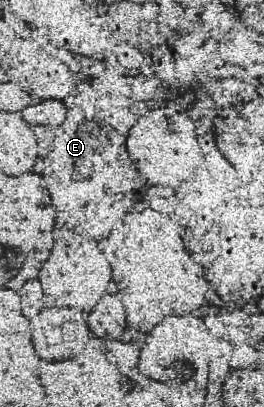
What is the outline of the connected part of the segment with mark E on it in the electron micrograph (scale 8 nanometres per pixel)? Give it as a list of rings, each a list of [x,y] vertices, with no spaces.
[[[104,71],[100,77],[90,79],[74,85],[74,91],[66,95],[64,105],[68,109],[68,115],[60,127],[54,129],[54,147],[44,159],[42,179],[44,179],[44,193],[48,195],[54,223],[60,229],[74,231],[82,237],[88,237],[92,241],[106,239],[112,231],[112,227],[122,219],[124,207],[128,205],[128,211],[132,211],[132,203],[138,199],[142,191],[142,181],[136,175],[136,171],[130,167],[126,159],[126,135],[132,127],[132,123],[148,111],[148,97],[154,95],[158,89],[160,79],[156,75],[152,77],[118,77],[110,71]]]

